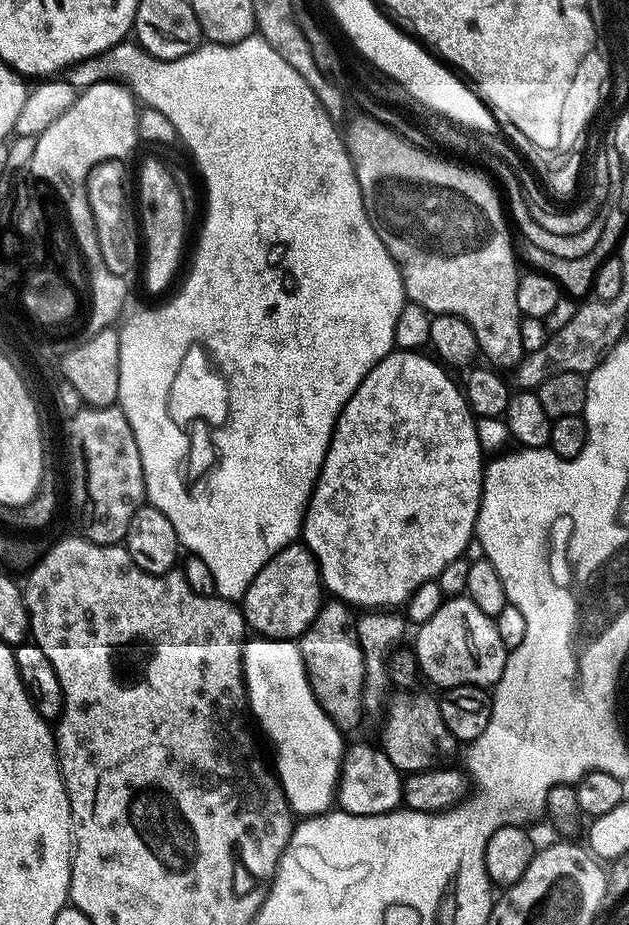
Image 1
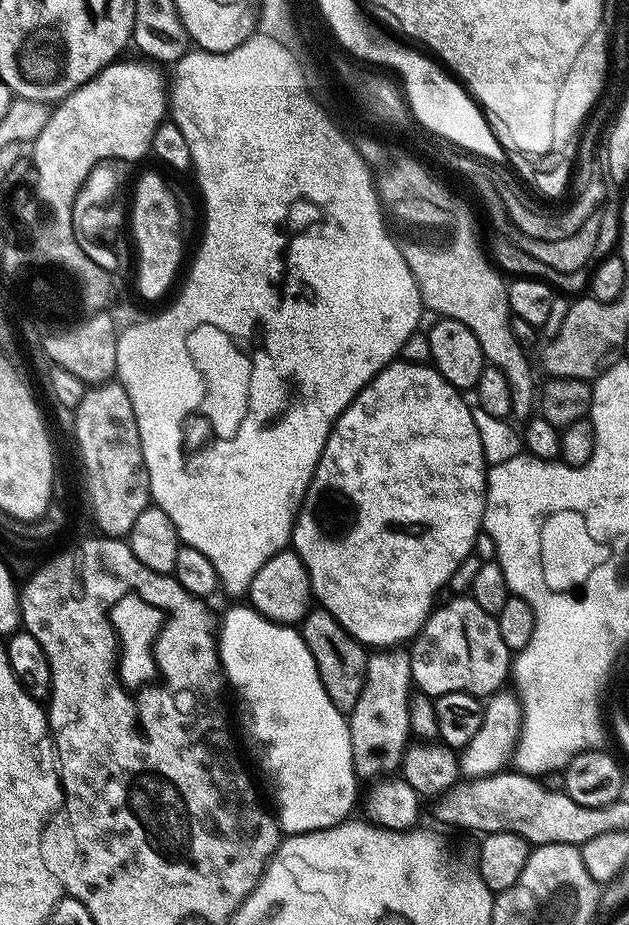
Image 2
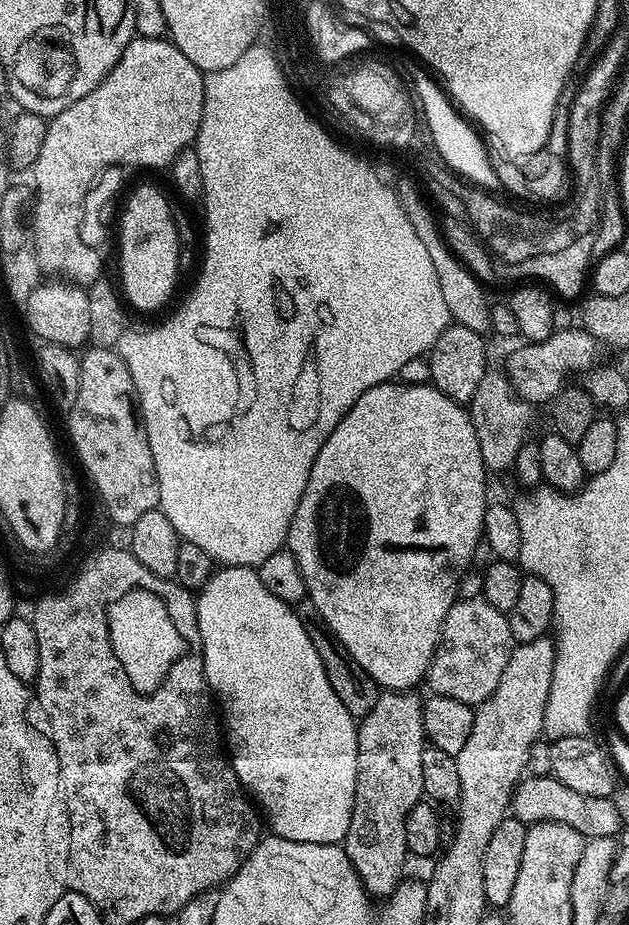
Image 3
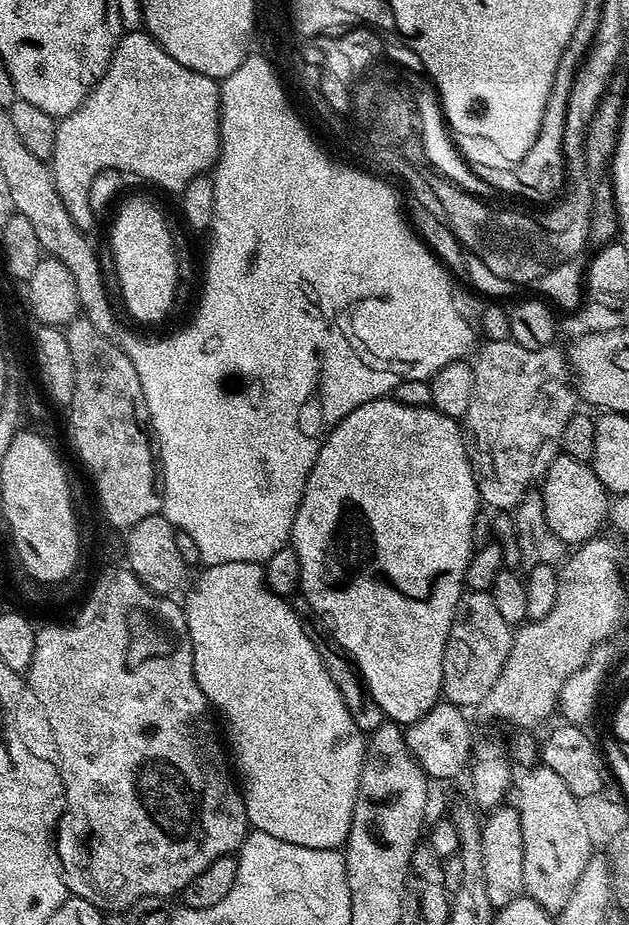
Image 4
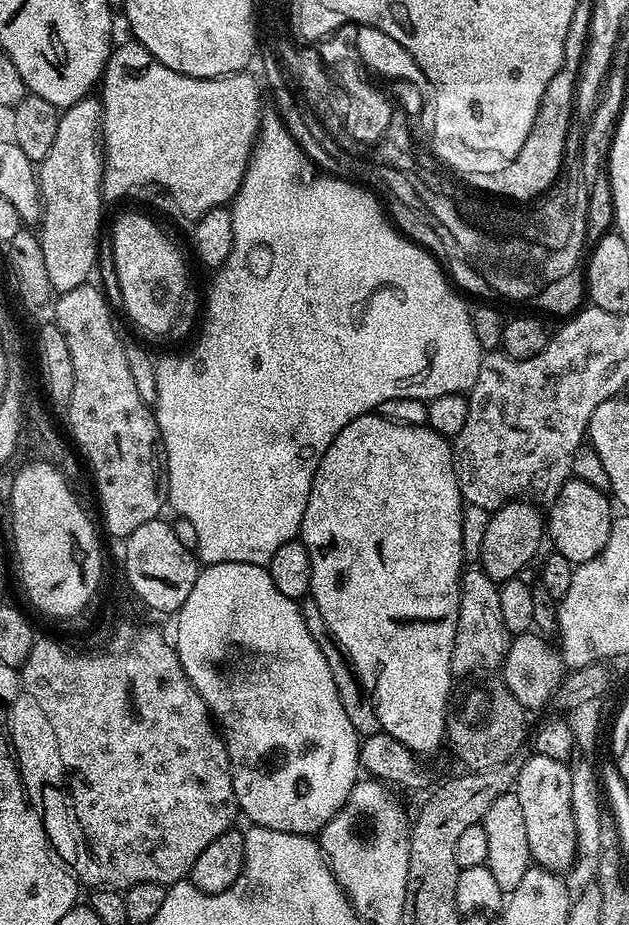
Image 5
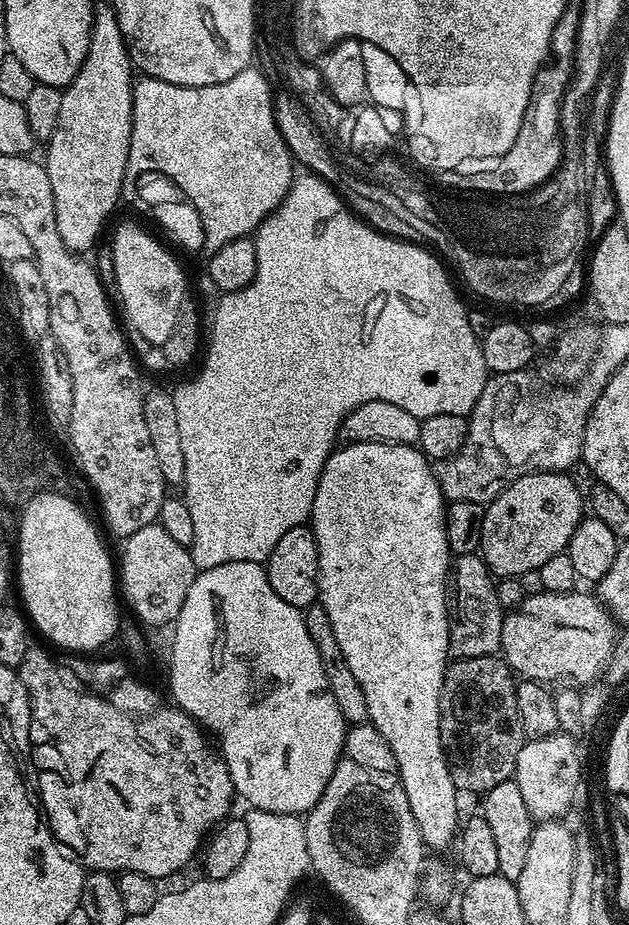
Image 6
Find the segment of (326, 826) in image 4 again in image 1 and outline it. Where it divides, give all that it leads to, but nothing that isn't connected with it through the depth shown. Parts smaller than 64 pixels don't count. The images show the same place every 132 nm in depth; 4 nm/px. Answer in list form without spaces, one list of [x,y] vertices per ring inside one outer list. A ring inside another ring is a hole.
[[[248,638],[244,642],[244,690],[250,716],[260,723],[276,755],[274,775],[297,817],[321,816],[338,796],[345,737],[318,706],[296,640]]]

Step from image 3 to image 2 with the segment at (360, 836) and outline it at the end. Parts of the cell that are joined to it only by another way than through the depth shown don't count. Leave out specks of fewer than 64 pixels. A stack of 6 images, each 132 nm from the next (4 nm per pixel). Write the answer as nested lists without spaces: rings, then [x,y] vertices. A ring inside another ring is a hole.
[[[376,650],[369,655],[366,666],[366,682],[362,694],[354,706],[354,710],[347,717],[352,743],[352,761],[357,777],[361,781],[379,781],[381,778],[391,777],[401,771],[404,763],[404,753],[410,747],[410,702],[414,695],[412,683],[412,658],[404,650]]]

